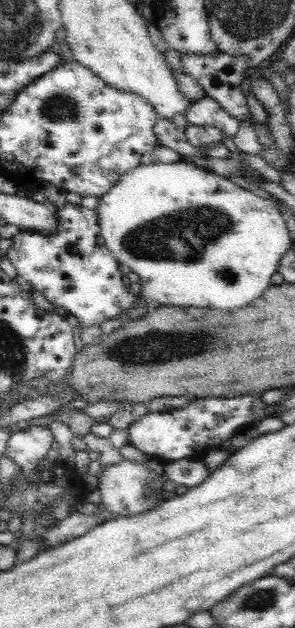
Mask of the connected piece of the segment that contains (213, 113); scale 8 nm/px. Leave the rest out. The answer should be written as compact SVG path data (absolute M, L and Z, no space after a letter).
M205 96L193 101L185 110L187 123L198 126L215 126L224 136L234 137L238 119L228 114L213 98Z

